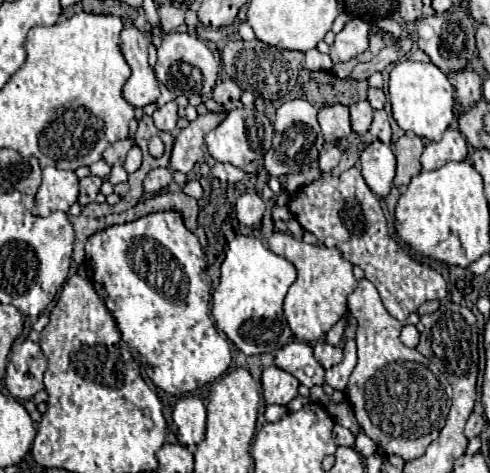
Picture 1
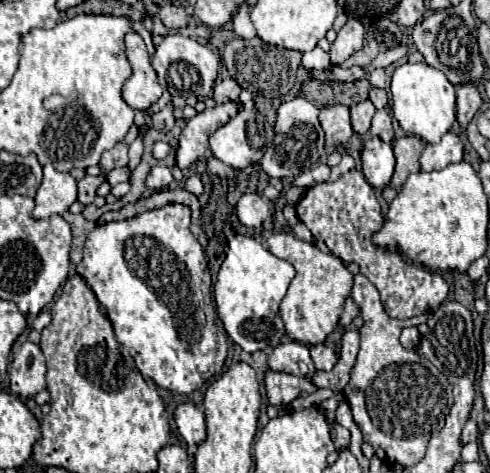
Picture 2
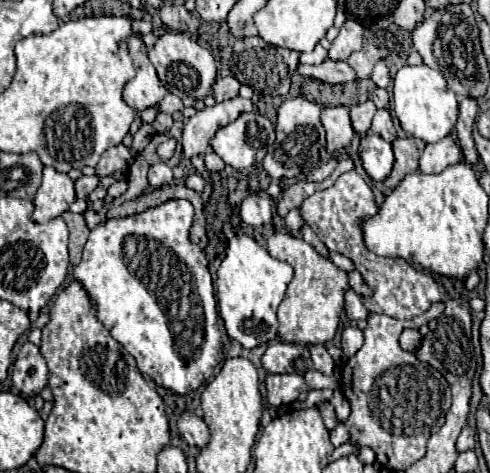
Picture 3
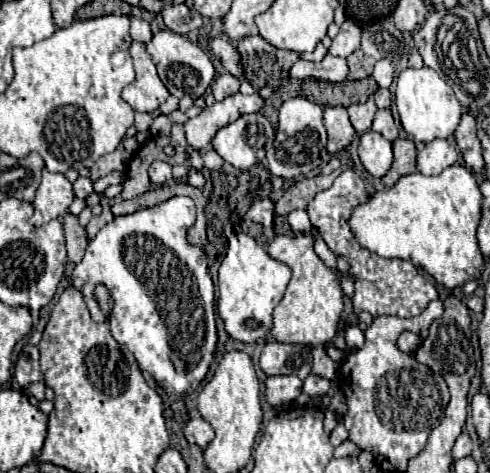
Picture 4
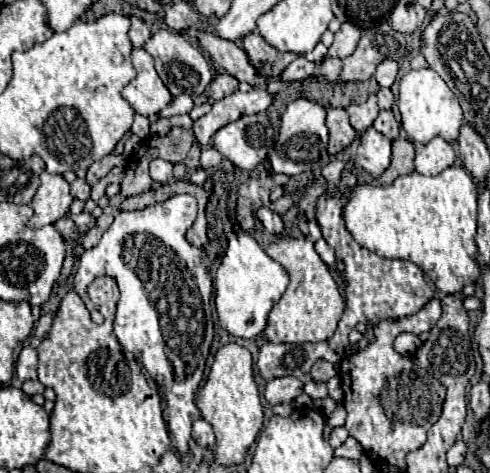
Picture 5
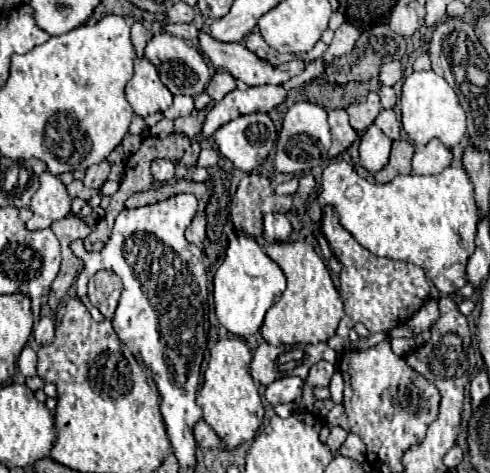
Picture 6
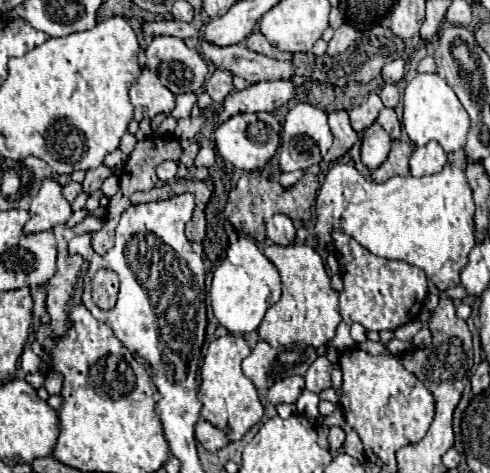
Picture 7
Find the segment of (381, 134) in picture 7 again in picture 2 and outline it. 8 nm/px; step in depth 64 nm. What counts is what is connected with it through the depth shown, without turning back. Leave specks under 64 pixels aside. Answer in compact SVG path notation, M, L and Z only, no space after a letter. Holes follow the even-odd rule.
M370 138L364 142L362 150L362 172L368 180L368 184L376 190L384 190L394 172L394 152L392 146L382 142L380 138Z

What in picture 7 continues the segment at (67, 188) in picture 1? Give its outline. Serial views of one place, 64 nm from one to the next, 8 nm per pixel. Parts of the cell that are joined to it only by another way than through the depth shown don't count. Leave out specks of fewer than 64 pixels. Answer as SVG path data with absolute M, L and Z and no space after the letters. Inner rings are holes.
M44 178L40 192L32 198L30 220L24 226L26 234L52 230L56 224L66 222L72 216L70 202L62 196L62 186L54 178Z

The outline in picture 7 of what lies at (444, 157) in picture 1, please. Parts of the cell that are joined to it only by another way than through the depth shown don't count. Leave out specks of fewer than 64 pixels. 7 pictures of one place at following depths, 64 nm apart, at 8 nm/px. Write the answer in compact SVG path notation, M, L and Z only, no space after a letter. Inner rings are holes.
M428 142L426 146L420 146L414 150L410 158L410 174L412 176L428 176L440 172L448 164L446 152L440 148L438 142Z

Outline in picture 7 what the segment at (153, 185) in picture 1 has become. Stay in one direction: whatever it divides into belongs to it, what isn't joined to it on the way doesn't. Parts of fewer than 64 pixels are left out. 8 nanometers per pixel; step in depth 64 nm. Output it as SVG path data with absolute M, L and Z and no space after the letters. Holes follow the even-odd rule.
M162 162L162 164L156 166L156 174L158 174L158 178L162 182L168 182L168 180L172 180L176 176L176 168L178 168L176 162Z

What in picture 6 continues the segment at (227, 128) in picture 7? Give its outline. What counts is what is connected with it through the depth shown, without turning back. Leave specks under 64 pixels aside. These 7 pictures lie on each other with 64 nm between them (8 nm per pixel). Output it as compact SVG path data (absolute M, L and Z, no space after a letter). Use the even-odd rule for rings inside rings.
M268 114L238 116L214 132L214 142L238 170L258 168L276 144L276 128Z

